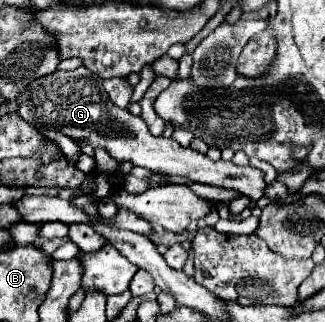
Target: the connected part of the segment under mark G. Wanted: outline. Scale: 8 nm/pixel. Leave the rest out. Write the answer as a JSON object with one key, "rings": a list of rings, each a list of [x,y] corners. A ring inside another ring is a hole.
{"rings":[[[79,66],[71,72],[55,70],[51,76],[43,76],[27,86],[27,92],[19,96],[19,112],[23,120],[27,120],[33,128],[51,128],[69,136],[71,140],[81,140],[91,144],[93,148],[105,148],[117,162],[133,162],[135,166],[165,172],[171,176],[187,176],[199,184],[211,184],[235,190],[251,200],[259,200],[265,194],[263,172],[251,166],[237,166],[233,162],[213,162],[205,154],[195,152],[191,148],[183,148],[173,138],[153,136],[143,122],[143,118],[133,116],[129,110],[115,108],[103,90],[103,80],[95,76],[95,72]],[[113,116],[115,116],[115,132],[113,132]]]}

